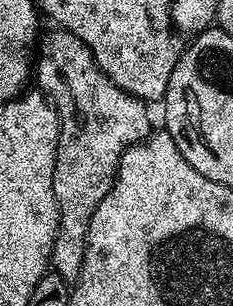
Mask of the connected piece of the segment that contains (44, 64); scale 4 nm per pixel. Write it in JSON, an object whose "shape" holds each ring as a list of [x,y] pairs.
{"shape":[[[53,27],[50,30],[46,37],[44,34],[40,38],[35,49],[35,85],[37,81],[36,88],[52,101],[61,120],[61,134],[53,172],[55,199],[61,214],[57,220],[57,234],[53,240],[51,269],[65,281],[73,283],[83,271],[91,215],[95,215],[95,207],[103,203],[103,195],[111,191],[113,181],[117,177],[117,169],[121,165],[121,156],[132,145],[144,141],[151,132],[151,126],[149,126],[149,113],[145,110],[148,109],[146,102],[115,87],[115,83],[111,83],[111,79],[107,79],[105,72],[95,63],[83,39],[71,35],[71,31],[66,29]]]}

